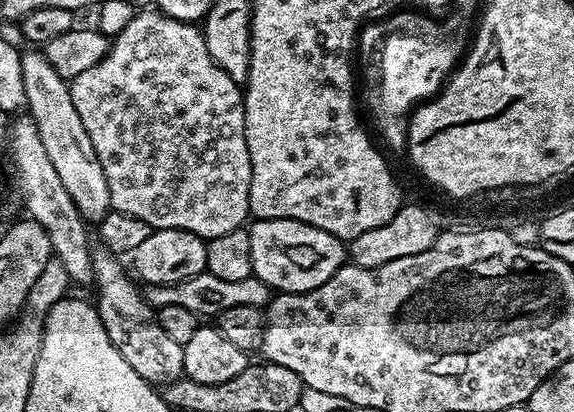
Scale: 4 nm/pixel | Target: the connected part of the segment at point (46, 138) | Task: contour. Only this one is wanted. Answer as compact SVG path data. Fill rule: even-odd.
M30 52L34 53L22 53L22 78L28 115L36 123L44 151L48 151L52 167L56 167L56 175L60 175L60 183L64 183L64 191L72 195L72 203L76 203L87 222L97 223L112 209L104 167L100 167L100 159L96 159L96 147L92 147L92 139L88 139L84 123L80 123L80 114L72 104L69 84L56 75L56 67L48 63L45 52Z

